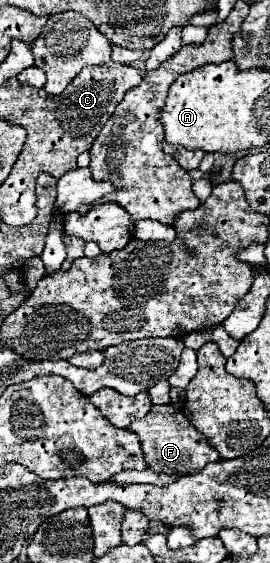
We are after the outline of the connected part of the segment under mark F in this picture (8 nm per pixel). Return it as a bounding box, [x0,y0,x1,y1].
[128,405,220,477]

